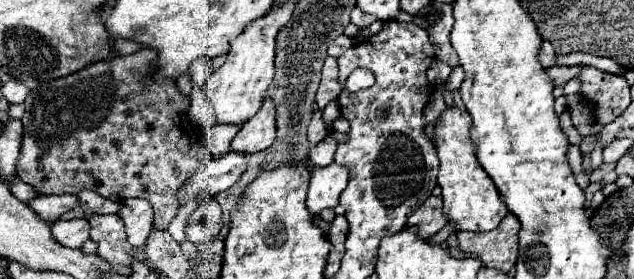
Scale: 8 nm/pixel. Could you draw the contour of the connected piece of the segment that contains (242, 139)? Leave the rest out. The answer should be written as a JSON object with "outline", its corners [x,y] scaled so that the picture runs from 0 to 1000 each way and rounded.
{"outline":[[[418,351],[412,394],[374,473],[364,509],[371,545],[399,552],[424,530],[434,502],[434,373],[427,351]]]}

